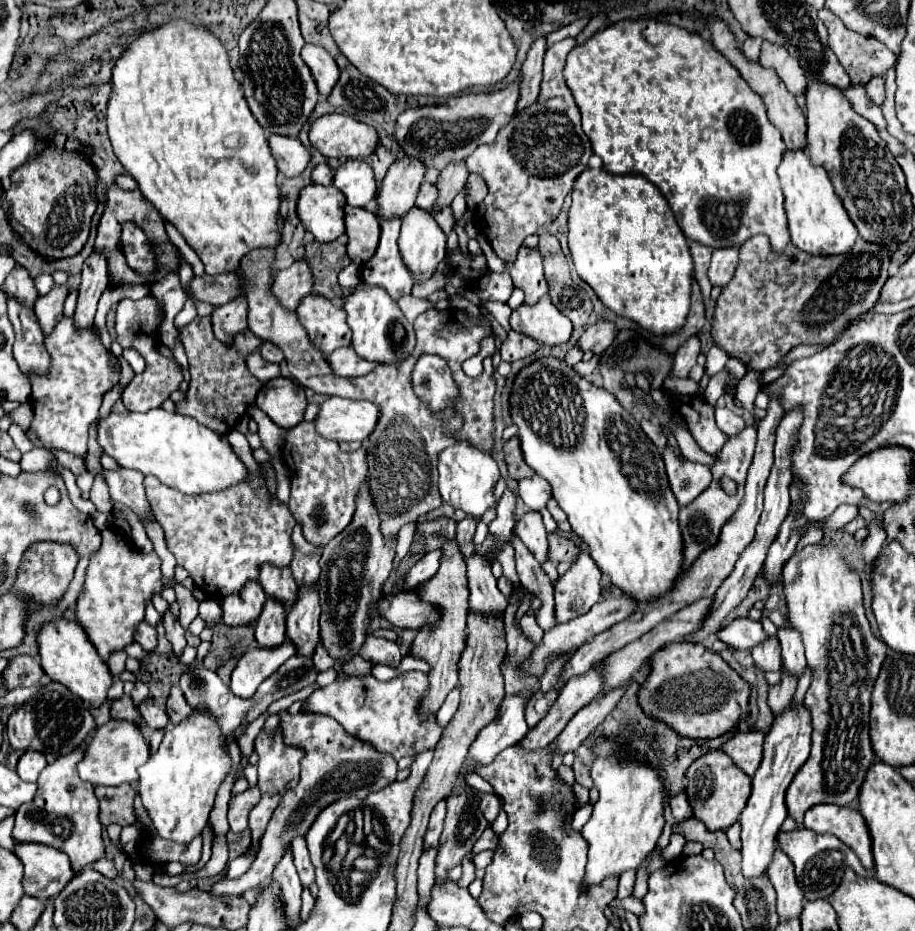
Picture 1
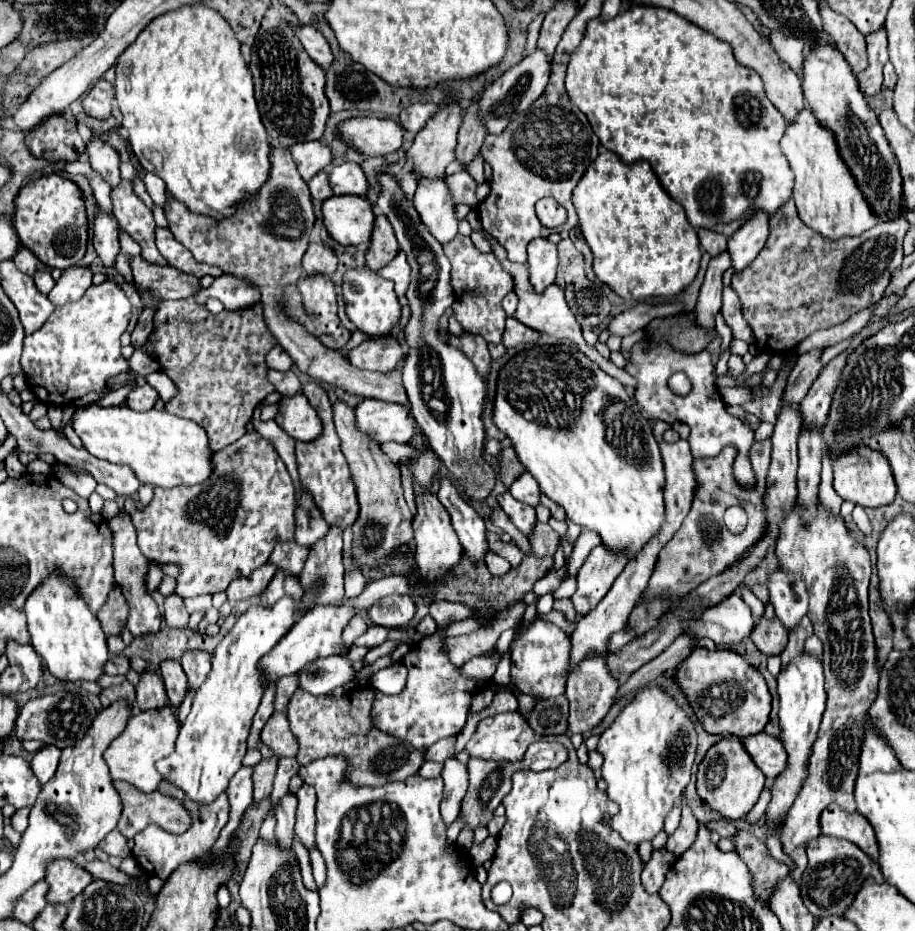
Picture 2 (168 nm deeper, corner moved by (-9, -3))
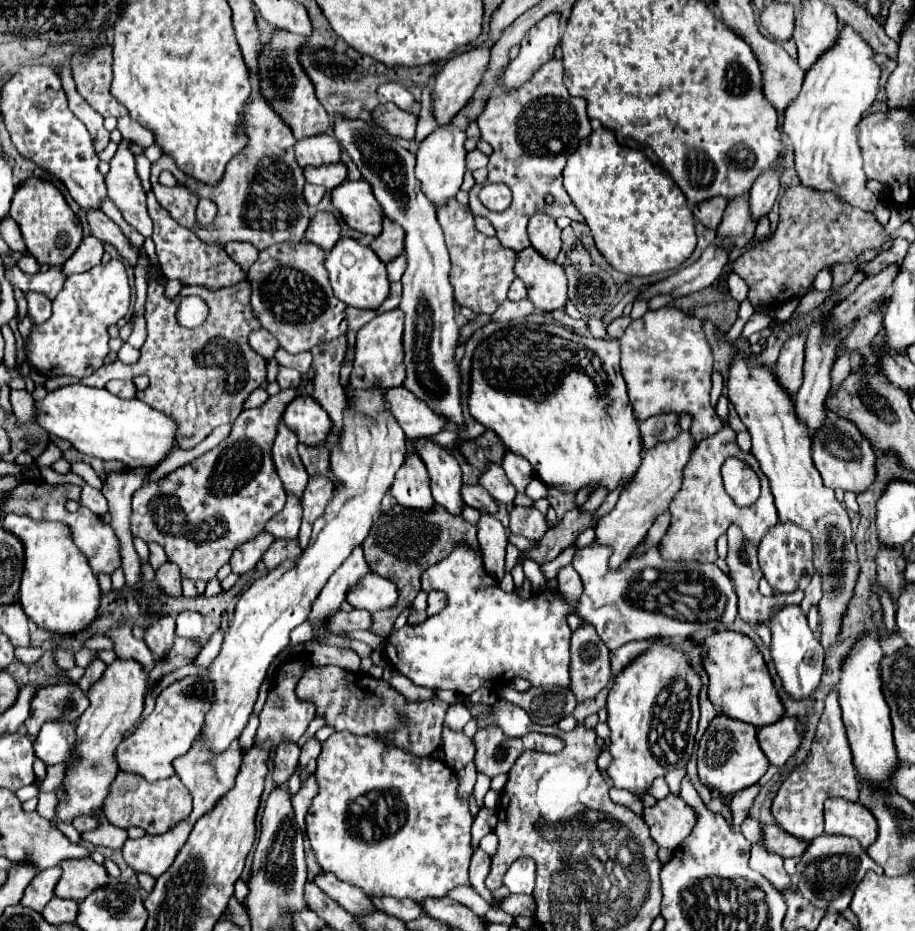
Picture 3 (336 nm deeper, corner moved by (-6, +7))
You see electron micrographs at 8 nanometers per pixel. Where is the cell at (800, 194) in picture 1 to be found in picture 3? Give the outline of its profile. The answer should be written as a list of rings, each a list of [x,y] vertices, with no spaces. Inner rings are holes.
[[[841,25],[833,49],[825,51],[807,71],[799,97],[783,117],[783,127],[795,149],[795,169],[801,183],[817,191],[835,191],[843,201],[863,211],[873,211],[879,203],[879,197],[865,189],[867,179],[855,131],[881,87],[881,67],[873,61],[873,55],[875,51],[853,27]]]

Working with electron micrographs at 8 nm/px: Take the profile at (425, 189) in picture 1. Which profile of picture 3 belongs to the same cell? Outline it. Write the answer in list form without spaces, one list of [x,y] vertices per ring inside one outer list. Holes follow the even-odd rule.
[[[475,149],[475,151],[469,151],[467,153],[467,169],[471,169],[471,171],[475,171],[475,169],[479,169],[479,167],[487,167],[487,155],[485,153],[481,153],[479,149]]]

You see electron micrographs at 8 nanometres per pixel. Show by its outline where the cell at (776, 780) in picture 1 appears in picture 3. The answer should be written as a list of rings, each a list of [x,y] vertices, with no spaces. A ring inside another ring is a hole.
[[[783,605],[777,613],[773,613],[773,617],[769,617],[767,625],[771,629],[771,655],[785,691],[793,699],[811,697],[823,675],[825,651],[819,639],[809,629],[807,615],[801,611],[799,605]]]

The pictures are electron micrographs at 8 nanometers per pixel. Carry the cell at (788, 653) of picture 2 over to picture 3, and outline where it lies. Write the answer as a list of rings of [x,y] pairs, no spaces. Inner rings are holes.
[[[815,573],[809,587],[805,589],[805,599],[801,603],[801,609],[807,613],[811,605],[817,605],[817,601],[821,601],[821,573]]]

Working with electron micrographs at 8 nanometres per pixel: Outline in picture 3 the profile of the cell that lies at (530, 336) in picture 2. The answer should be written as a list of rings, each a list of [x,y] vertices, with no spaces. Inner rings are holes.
[[[505,299],[497,311],[493,313],[491,321],[513,321],[513,319],[523,319],[527,315],[531,315],[535,311],[533,303],[529,299],[521,299],[521,301],[509,301]]]

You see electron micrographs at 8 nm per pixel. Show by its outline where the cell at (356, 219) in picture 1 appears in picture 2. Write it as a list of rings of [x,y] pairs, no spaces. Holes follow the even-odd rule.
[[[376,215],[370,247],[366,251],[366,265],[372,271],[378,271],[380,267],[388,265],[396,253],[398,253],[398,243],[392,231],[392,225],[388,223],[388,219],[384,219],[384,215]]]

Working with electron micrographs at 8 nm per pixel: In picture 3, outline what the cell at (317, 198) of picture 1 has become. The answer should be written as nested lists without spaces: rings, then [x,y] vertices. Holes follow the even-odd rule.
[[[365,179],[345,181],[333,189],[333,205],[341,211],[349,227],[375,237],[381,233],[381,205],[377,205],[377,199]]]

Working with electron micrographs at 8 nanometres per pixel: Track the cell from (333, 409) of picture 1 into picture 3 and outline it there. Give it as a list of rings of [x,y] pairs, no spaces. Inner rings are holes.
[[[405,387],[387,389],[385,399],[389,401],[391,413],[403,427],[407,439],[431,437],[447,427],[445,417],[437,417],[437,413],[433,413],[425,401],[419,401],[419,397],[409,393]]]

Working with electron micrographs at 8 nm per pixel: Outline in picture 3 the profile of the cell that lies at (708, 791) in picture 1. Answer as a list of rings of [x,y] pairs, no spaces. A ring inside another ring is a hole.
[[[717,715],[711,719],[705,735],[699,741],[699,779],[713,791],[719,793],[735,793],[749,785],[755,785],[767,771],[769,761],[759,747],[757,741],[757,727]]]

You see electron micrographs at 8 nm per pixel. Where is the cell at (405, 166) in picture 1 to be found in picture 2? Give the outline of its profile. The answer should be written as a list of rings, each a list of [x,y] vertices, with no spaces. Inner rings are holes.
[[[454,101],[444,111],[440,111],[438,115],[434,115],[430,119],[430,123],[420,133],[416,133],[414,145],[406,151],[406,159],[408,159],[408,169],[412,173],[416,173],[420,179],[438,179],[438,177],[442,177],[444,169],[448,167],[448,163],[454,161],[456,133],[458,133],[460,123],[462,123],[460,115],[462,115],[460,105]]]

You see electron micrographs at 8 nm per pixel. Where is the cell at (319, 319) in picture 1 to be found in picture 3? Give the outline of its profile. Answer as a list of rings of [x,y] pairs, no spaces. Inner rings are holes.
[[[299,241],[297,245],[269,245],[269,249],[259,251],[257,261],[247,273],[247,281],[251,283],[255,317],[289,353],[309,351],[347,333],[347,305],[341,305],[333,295],[325,269],[325,251],[317,245],[307,241]]]

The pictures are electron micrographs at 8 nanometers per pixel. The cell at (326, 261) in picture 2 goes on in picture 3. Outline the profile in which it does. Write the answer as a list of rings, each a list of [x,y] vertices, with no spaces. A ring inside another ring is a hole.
[[[315,211],[309,221],[305,239],[319,245],[325,251],[333,249],[333,245],[341,239],[341,227],[335,215],[329,211]]]

